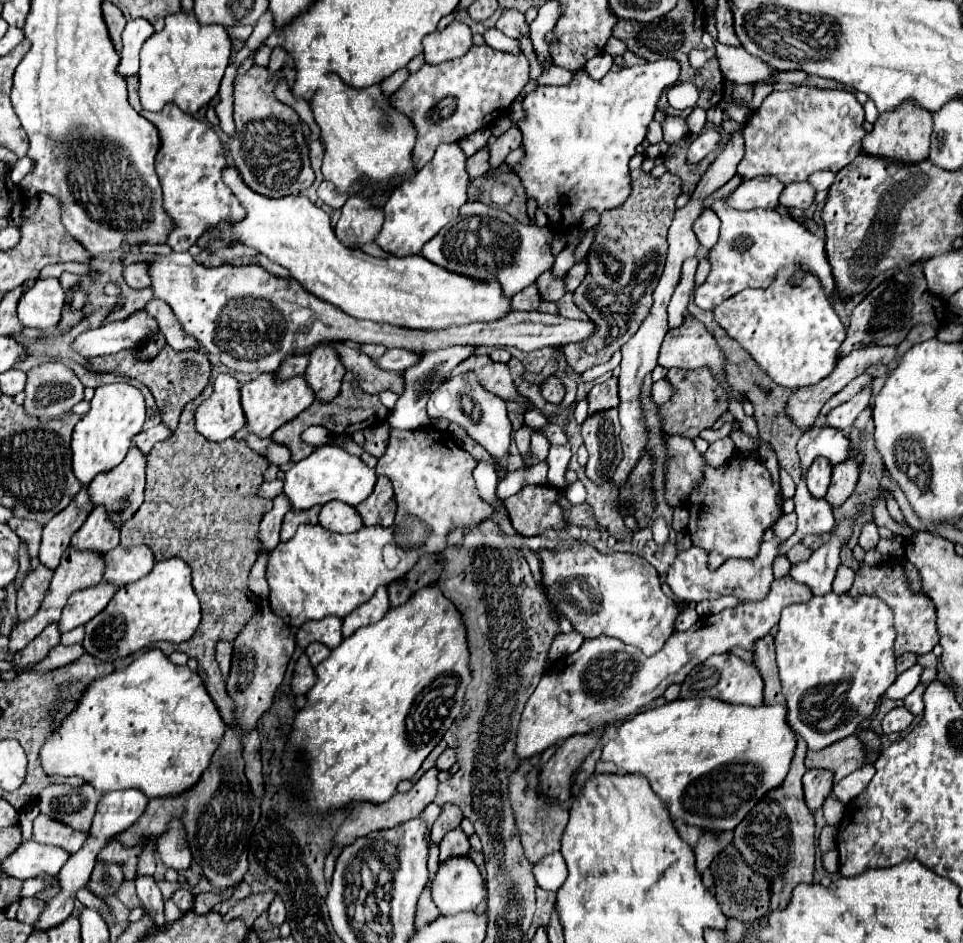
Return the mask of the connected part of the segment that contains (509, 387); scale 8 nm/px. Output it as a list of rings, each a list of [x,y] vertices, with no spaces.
[[[471,355],[469,359],[463,359],[463,363],[459,363],[459,365],[451,371],[451,375],[469,373],[469,371],[473,371],[473,369],[479,369],[479,371],[481,371],[481,375],[479,375],[479,373],[475,373],[475,375],[477,375],[479,383],[481,383],[487,391],[491,391],[491,393],[503,397],[505,401],[511,401],[511,403],[521,405],[525,411],[535,409],[535,403],[517,391],[507,363],[495,363],[495,361],[491,361],[491,357],[487,357],[487,355]]]

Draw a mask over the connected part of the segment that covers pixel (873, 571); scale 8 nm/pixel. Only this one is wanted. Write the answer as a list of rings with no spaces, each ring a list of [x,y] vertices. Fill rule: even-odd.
[[[883,563],[883,565],[861,565],[861,569],[855,575],[855,583],[851,587],[851,591],[847,593],[849,597],[859,597],[859,595],[875,595],[881,601],[885,601],[893,615],[893,627],[895,627],[895,657],[903,655],[903,651],[911,651],[917,655],[923,653],[931,653],[933,647],[939,643],[939,629],[937,629],[937,617],[935,617],[935,605],[929,597],[925,595],[917,595],[909,589],[905,575],[903,575],[903,567],[901,563]]]

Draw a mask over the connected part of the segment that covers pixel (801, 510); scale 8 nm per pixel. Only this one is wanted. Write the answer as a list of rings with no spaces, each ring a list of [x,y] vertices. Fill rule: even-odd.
[[[805,481],[797,485],[795,513],[797,513],[797,533],[779,546],[781,555],[785,555],[795,544],[801,542],[805,535],[831,532],[836,523],[828,502],[824,498],[813,498]]]

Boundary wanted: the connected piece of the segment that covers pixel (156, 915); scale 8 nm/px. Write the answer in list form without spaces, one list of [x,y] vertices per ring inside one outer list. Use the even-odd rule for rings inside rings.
[[[137,875],[135,877],[135,887],[137,887],[137,897],[141,899],[143,907],[151,913],[153,921],[159,927],[165,925],[165,917],[163,917],[163,895],[161,895],[159,887],[155,885],[153,877],[149,877],[149,875]]]

